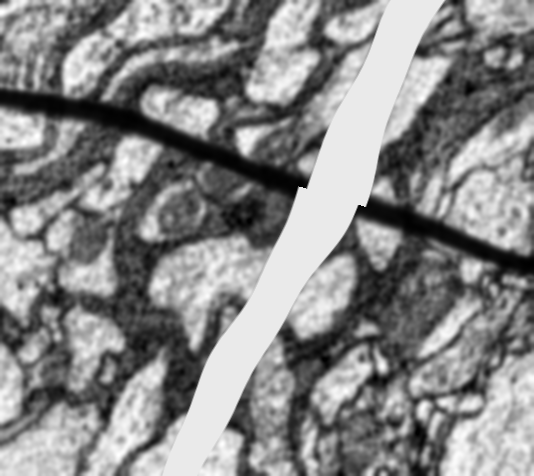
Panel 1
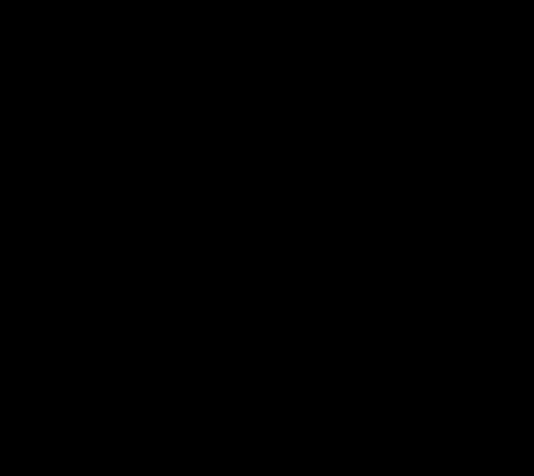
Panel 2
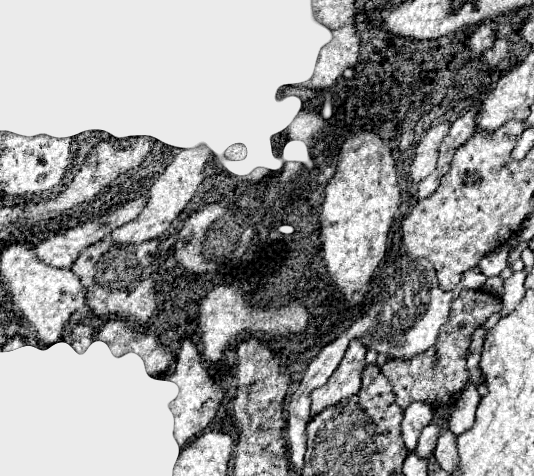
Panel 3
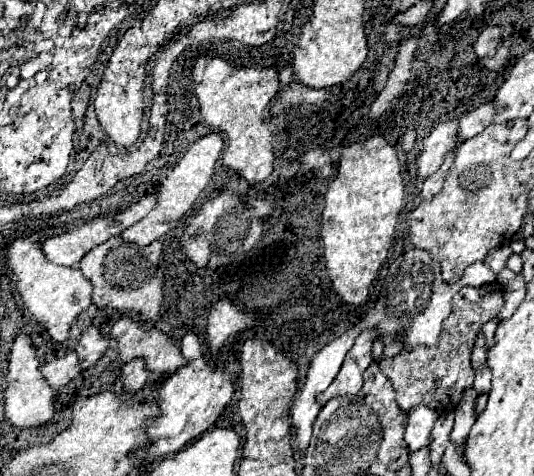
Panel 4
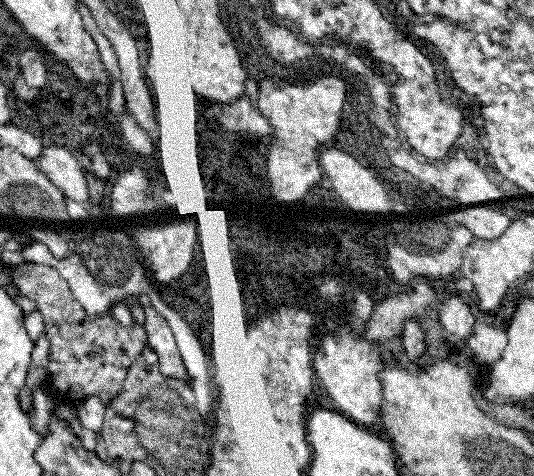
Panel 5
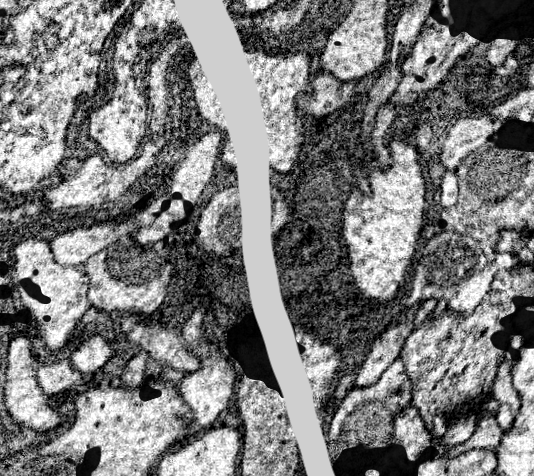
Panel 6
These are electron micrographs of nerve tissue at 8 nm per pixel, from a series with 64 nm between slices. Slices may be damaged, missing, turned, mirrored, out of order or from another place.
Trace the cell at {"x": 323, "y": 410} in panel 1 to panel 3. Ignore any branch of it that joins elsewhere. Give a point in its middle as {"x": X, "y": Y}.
{"x": 346, "y": 382}

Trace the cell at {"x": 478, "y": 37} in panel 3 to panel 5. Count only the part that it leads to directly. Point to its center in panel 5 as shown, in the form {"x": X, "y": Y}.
{"x": 30, "y": 61}

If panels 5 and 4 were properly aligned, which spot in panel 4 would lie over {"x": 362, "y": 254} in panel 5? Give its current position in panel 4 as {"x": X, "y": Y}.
{"x": 195, "y": 287}

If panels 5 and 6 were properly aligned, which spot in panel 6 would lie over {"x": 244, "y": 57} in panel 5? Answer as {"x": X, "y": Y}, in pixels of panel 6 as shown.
{"x": 314, "y": 39}

